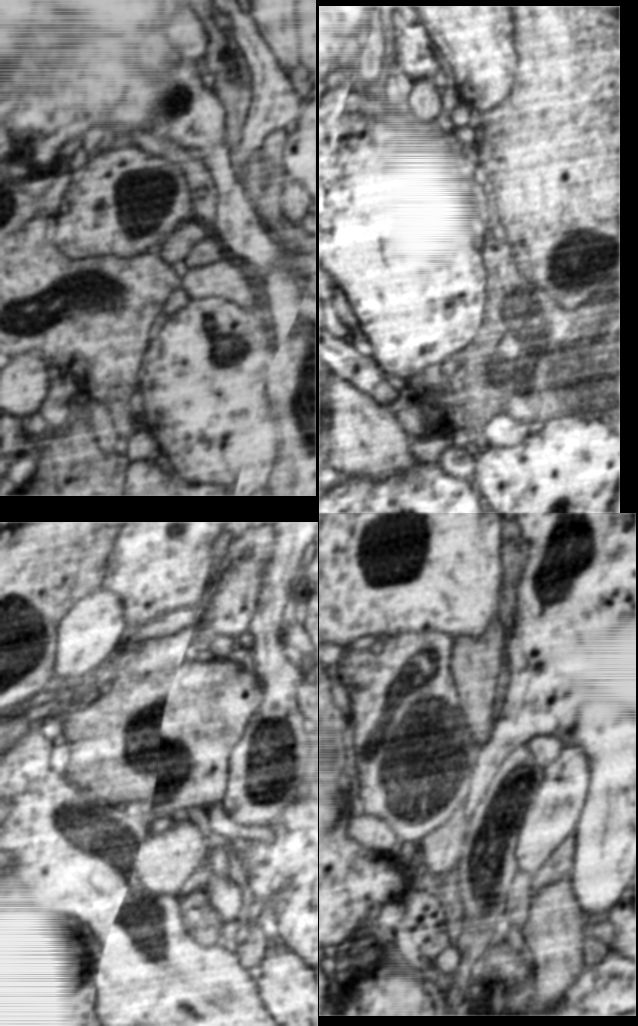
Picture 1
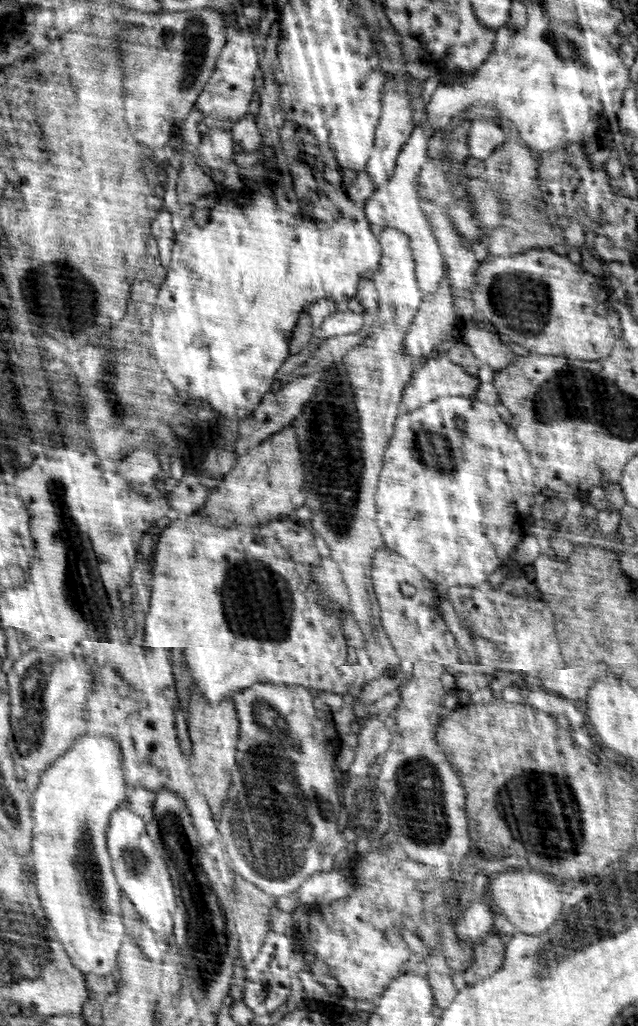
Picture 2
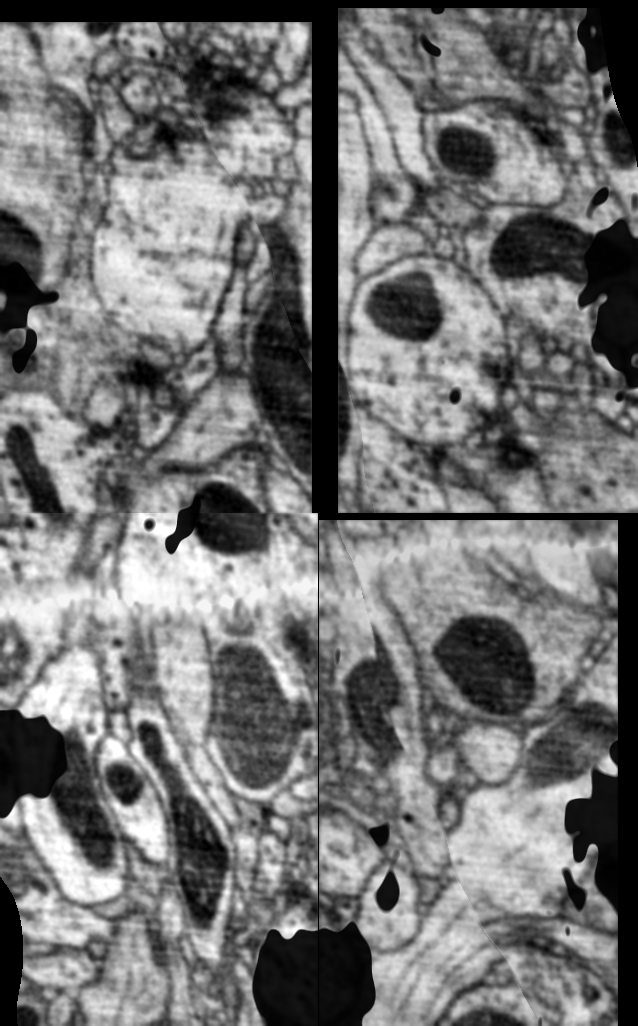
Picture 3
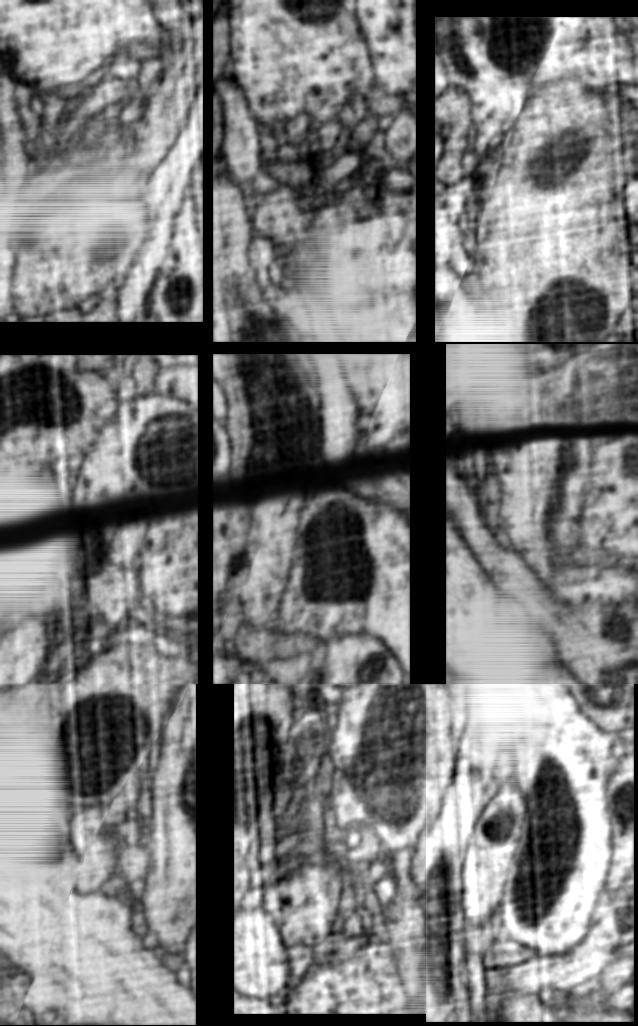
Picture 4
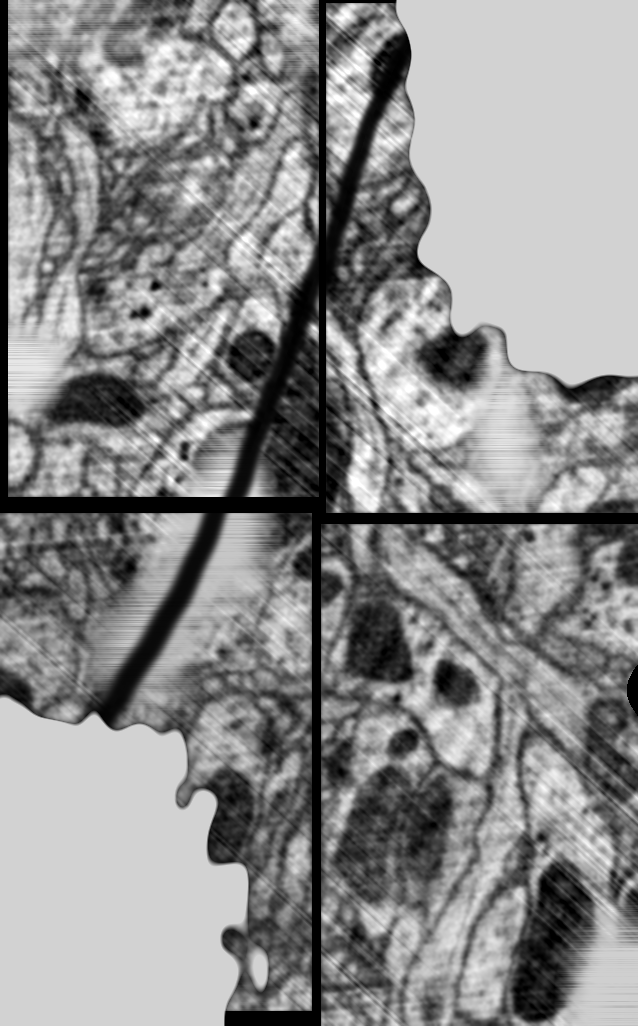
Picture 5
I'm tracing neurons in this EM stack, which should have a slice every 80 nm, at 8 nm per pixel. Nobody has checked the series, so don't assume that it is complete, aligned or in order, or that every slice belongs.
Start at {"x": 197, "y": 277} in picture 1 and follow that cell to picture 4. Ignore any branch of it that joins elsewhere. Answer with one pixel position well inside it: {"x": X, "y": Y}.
{"x": 192, "y": 384}

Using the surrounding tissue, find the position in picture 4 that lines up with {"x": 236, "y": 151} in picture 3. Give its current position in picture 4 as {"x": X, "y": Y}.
{"x": 305, "y": 233}

